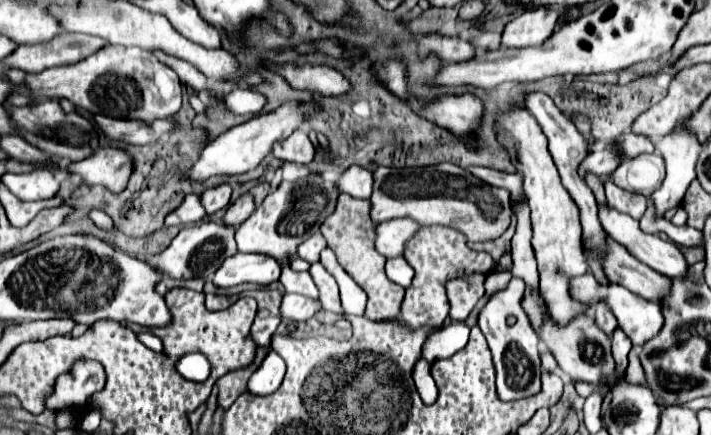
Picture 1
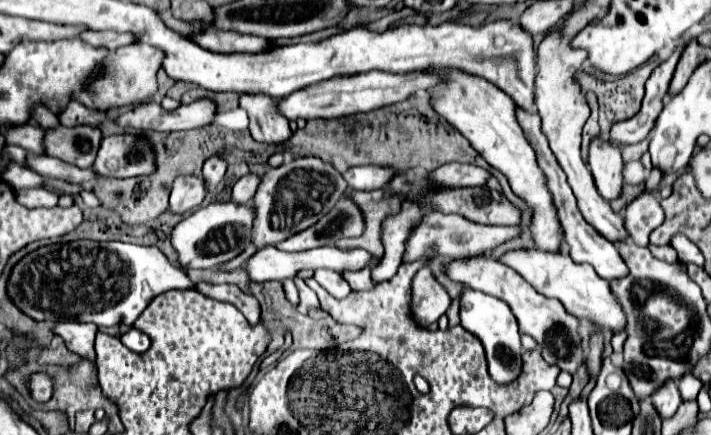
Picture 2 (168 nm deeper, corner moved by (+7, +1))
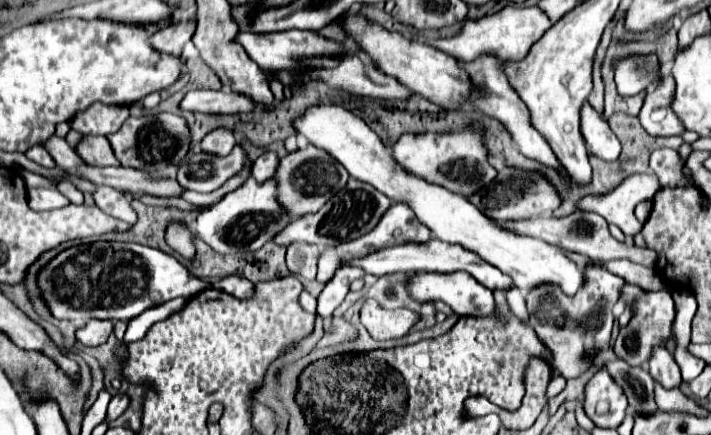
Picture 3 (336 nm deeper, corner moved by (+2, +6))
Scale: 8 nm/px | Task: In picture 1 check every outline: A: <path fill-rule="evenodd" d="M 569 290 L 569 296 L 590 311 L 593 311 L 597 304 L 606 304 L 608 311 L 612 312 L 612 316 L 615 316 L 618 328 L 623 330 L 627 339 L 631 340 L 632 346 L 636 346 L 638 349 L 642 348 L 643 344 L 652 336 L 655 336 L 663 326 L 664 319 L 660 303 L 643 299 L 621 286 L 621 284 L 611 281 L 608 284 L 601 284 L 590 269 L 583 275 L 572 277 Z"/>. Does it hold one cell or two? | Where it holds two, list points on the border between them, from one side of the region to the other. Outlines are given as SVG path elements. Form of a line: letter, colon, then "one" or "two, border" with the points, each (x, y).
A: one

